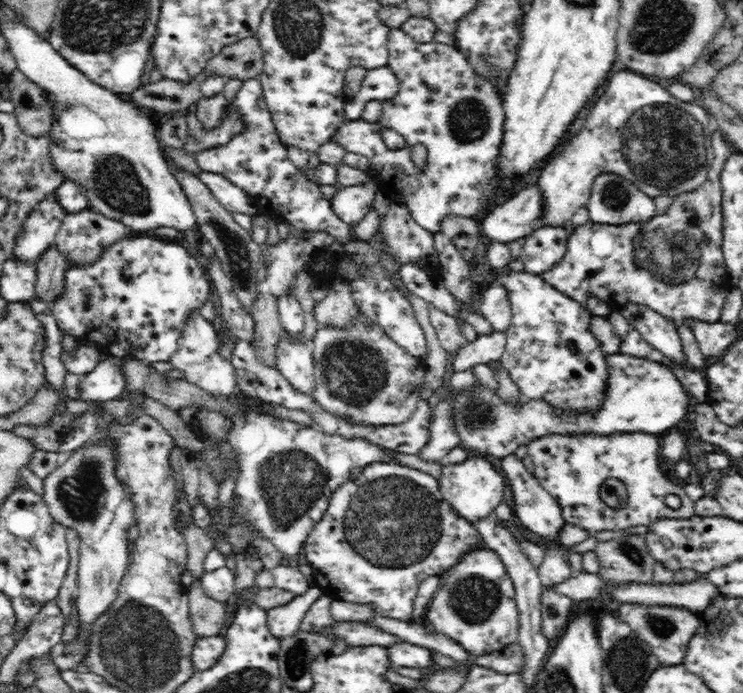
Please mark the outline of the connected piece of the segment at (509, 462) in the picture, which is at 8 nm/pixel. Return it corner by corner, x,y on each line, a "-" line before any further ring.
514,455
502,458
500,462
500,470
504,472
504,478
508,480
508,486
512,488
512,506
514,506
514,514
518,516
518,520
532,532
540,534
545,540
557,542
559,530
566,524
562,516
562,509
556,503
556,500
549,492
538,482
538,479
530,473
519,458

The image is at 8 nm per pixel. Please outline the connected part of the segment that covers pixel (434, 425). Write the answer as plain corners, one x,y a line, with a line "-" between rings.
443,396
434,411
429,426
429,439
417,454
426,462
441,462
446,460
446,454
460,446
459,436
451,424
451,408

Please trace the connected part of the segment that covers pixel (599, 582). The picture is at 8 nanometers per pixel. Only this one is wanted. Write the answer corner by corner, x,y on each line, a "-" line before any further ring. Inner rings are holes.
584,571
576,572
574,575
565,573
562,581
552,585
551,589
572,600
590,600
598,598
599,593
603,592
603,580
598,573
590,574

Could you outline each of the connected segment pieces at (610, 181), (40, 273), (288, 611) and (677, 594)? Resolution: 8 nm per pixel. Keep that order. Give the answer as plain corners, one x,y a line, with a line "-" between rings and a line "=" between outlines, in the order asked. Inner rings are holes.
602,172
595,176
585,207
589,212
591,222
614,226
648,221
656,215
653,198
642,192
632,181
616,175
616,173
=
56,246
49,247
49,250
43,253
36,267
38,282
34,288
34,298
46,303
47,306
52,306
59,299
65,298
68,292
65,276
69,267
=
313,585
304,594
295,596
288,604
270,609
266,617
268,630
280,639
300,631
299,626
304,613
322,595
320,588
=
697,574
696,580
686,584
630,583
617,587
612,597
622,603
644,606
673,606
692,614
700,614
719,594
719,590
707,579
706,574

